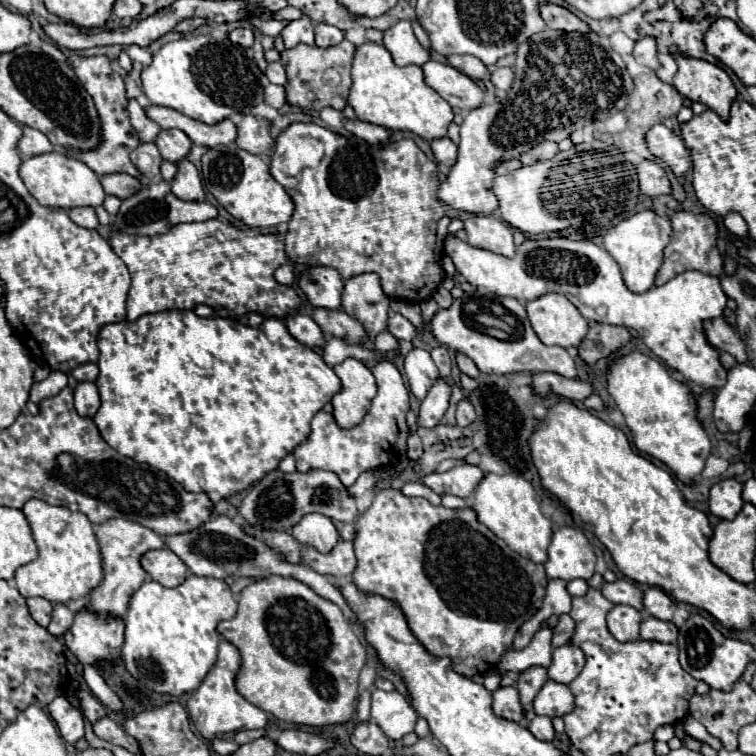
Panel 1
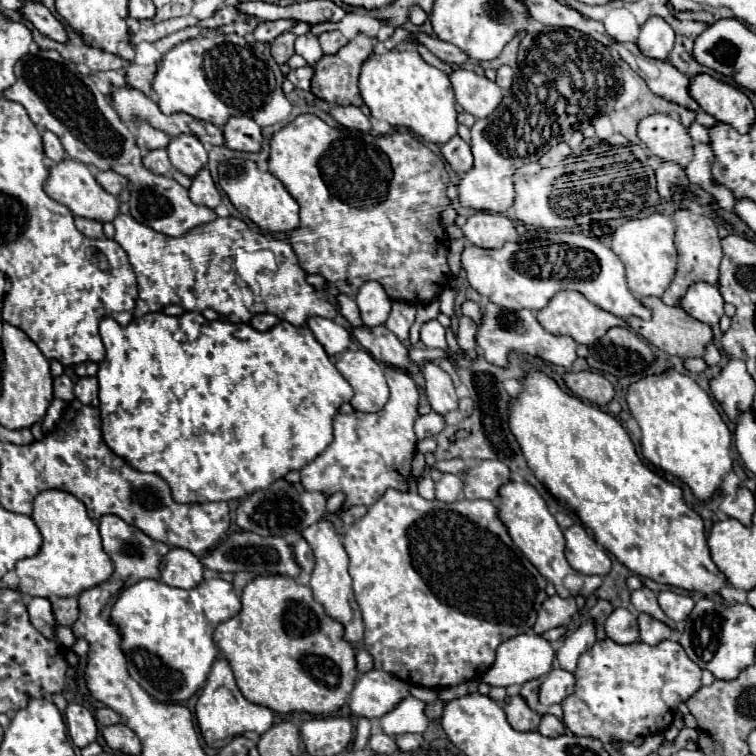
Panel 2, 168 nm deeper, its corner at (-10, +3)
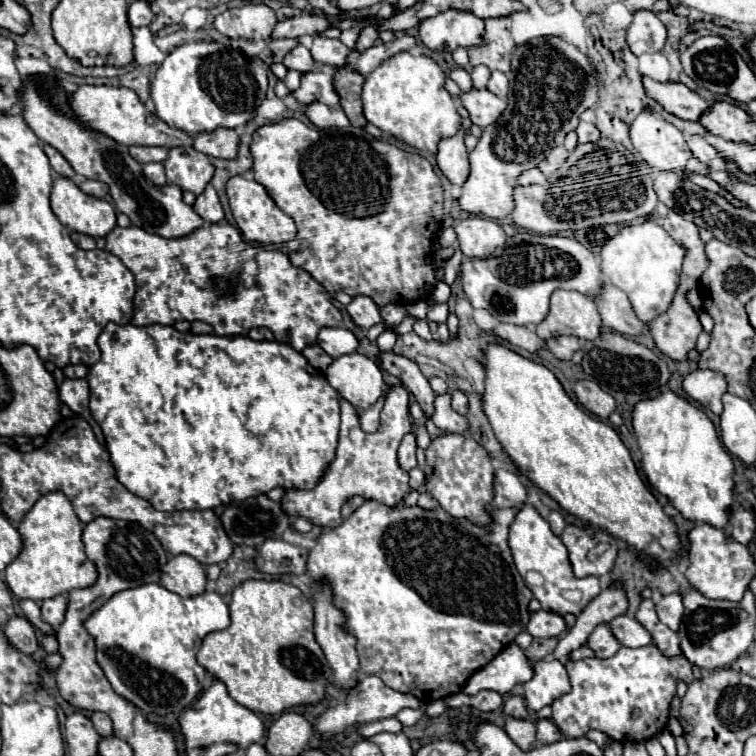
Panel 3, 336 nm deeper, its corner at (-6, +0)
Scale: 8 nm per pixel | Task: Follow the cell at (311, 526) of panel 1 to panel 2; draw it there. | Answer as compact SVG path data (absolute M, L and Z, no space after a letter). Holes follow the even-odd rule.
M320 519L318 523L306 527L302 531L302 537L308 541L308 545L312 547L314 557L316 557L316 571L312 571L312 583L310 583L316 601L324 605L326 613L332 619L338 619L344 625L346 639L350 639L350 643L354 643L354 647L358 647L358 643L364 635L364 623L362 623L362 613L358 609L358 603L354 599L352 577L348 573L348 553L344 551L344 545L340 543L342 537L338 535L338 531L330 519Z

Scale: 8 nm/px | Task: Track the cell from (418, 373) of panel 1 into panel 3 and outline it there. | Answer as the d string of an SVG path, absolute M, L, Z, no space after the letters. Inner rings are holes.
M444 394L444 396L436 396L436 412L432 416L432 422L440 428L440 430L446 430L446 432L468 432L470 430L470 422L456 414L450 406L450 394Z

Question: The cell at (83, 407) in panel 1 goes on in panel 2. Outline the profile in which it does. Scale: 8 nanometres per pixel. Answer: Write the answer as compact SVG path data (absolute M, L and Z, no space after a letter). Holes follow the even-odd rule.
M82 377L76 385L74 385L74 395L78 401L82 401L84 405L90 407L98 407L100 399L98 399L98 379L96 377Z

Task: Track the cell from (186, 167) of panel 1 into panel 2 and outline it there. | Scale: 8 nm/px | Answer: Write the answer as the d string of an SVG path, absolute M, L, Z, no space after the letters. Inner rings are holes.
M204 167L198 171L198 175L192 179L192 187L190 187L190 199L196 205L206 205L210 209L220 205L220 193L210 177L210 171Z

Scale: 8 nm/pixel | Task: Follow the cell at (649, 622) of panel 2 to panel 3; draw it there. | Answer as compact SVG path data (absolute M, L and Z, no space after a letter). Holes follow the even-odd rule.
M622 614L622 616L616 616L612 622L610 622L610 630L614 634L614 638L622 644L622 646L628 646L628 648L640 648L640 646L648 646L650 644L650 634L646 634L646 628Z

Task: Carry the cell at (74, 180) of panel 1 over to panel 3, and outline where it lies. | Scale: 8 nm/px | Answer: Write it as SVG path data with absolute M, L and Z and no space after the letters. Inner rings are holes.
M56 178L52 188L52 212L70 230L92 238L106 236L116 226L116 210L100 198L92 198L78 190L68 178Z

